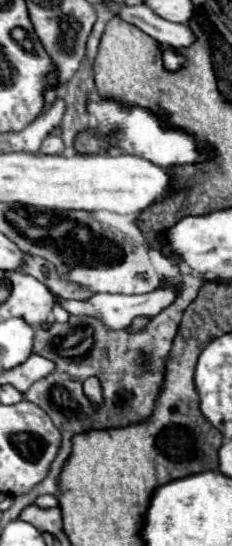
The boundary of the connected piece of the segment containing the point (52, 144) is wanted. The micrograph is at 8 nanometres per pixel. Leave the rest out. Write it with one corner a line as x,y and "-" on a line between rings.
50,134
50,136
44,140
40,152
42,152
42,154
62,154
62,152
64,152
64,142
62,142
62,138

